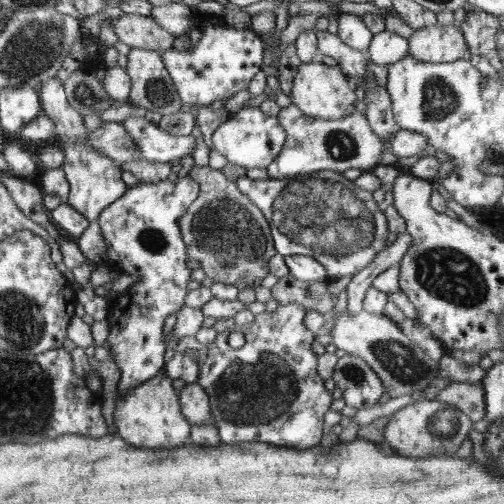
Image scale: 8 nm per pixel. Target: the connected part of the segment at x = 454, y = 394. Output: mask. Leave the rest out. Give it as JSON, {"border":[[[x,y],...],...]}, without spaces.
{"border":[[[452,382],[437,393],[436,400],[453,406],[459,414],[466,415],[472,422],[480,421],[486,412],[483,383]]]}

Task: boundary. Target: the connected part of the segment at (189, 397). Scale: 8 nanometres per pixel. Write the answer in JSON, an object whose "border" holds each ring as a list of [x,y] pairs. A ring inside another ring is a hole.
{"border":[[[198,382],[186,384],[178,396],[180,410],[190,425],[215,426],[215,420],[211,418],[208,394]]]}

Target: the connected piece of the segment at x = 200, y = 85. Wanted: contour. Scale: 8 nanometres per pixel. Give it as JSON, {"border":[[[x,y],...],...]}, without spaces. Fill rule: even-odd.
{"border":[[[215,17],[197,18],[202,23],[198,45],[190,51],[172,47],[163,53],[162,62],[170,74],[182,104],[211,105],[221,98],[230,98],[249,88],[250,82],[261,70],[264,61],[264,42],[252,29],[236,30]]]}

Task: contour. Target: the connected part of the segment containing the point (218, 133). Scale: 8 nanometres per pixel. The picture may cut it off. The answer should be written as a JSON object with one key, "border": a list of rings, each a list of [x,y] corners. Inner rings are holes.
{"border":[[[248,107],[240,109],[236,114],[231,113],[227,120],[220,124],[212,135],[213,148],[225,156],[230,164],[242,166],[242,168],[267,168],[268,165],[280,154],[286,142],[286,131],[280,125],[277,117],[266,116],[259,107]]]}

